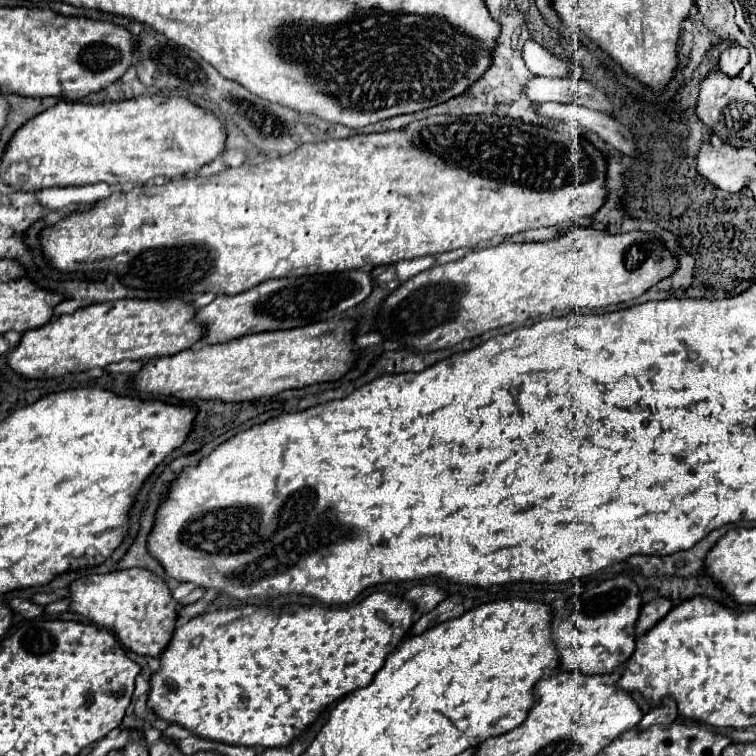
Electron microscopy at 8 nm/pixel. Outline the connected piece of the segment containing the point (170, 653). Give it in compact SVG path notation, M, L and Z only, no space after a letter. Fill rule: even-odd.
M374 592L362 602L348 606L348 608L324 608L324 606L310 606L310 608L300 608L298 612L284 612L284 614L272 614L268 608L256 608L256 606L244 606L244 610L234 608L234 610L222 610L222 612L210 612L210 614L200 614L186 624L176 628L174 642L168 644L168 648L160 654L160 670L156 670L150 676L150 692L148 692L148 708L164 722L168 724L178 724L192 734L222 742L222 744L232 744L232 746L262 746L262 748L272 748L272 746L286 746L294 736L300 736L318 716L320 710L324 710L328 704L334 700L346 696L352 690L364 688L368 682L372 682L374 674L384 666L388 654L392 654L402 642L402 638L408 634L412 626L412 616L414 608L402 600L396 598L388 592Z

